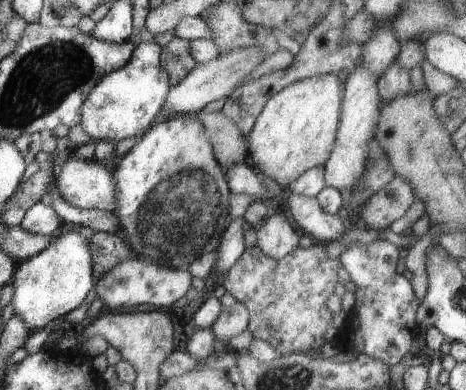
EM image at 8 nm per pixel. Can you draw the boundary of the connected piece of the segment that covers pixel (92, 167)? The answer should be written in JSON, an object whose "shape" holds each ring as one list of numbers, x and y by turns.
{"shape":[[70,155,57,170,54,187,61,197,79,209,116,210,116,181,104,164]]}

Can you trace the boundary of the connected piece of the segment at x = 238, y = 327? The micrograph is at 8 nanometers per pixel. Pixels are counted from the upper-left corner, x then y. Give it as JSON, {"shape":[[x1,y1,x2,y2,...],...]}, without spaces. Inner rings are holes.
{"shape":[[224,294,221,298,222,313,217,322,212,326,216,338,225,341,245,330,250,330,249,309,239,302,233,295]]}

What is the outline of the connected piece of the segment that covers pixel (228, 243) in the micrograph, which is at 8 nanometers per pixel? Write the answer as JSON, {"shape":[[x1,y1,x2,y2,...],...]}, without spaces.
{"shape":[[237,217,232,220,232,223,227,227,223,233,222,245,218,248,218,261,216,262,216,269,218,271,227,270,243,256,247,250,245,246,245,231,248,228,246,218]]}

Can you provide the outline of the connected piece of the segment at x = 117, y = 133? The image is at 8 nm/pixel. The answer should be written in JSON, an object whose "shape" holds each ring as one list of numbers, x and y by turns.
{"shape":[[140,43,136,46,132,60,123,69,107,75,98,86,94,86,90,97,82,107,82,128,94,142,110,141,116,144,127,138,145,134,145,130,155,124,155,118,163,110,163,105,172,87,170,74,164,66,161,66,161,49,163,47,156,43]]}

